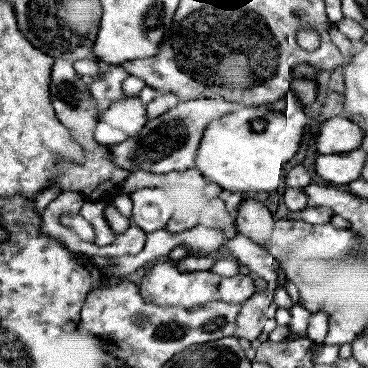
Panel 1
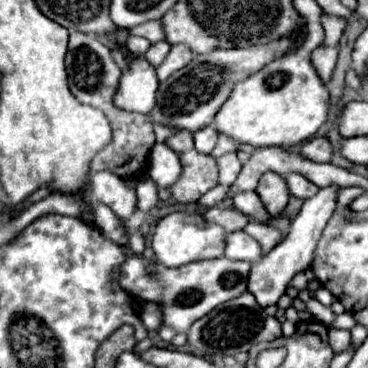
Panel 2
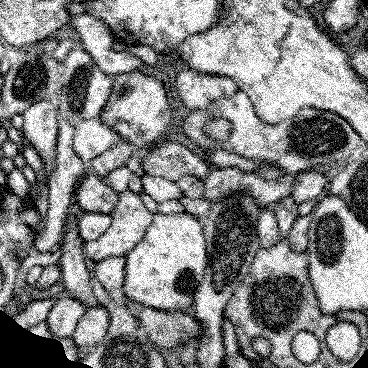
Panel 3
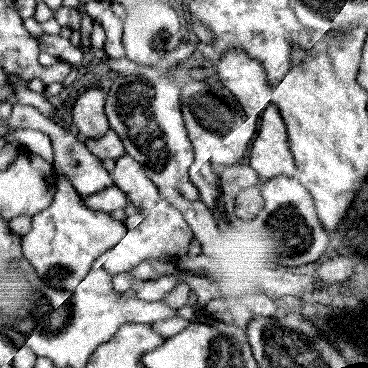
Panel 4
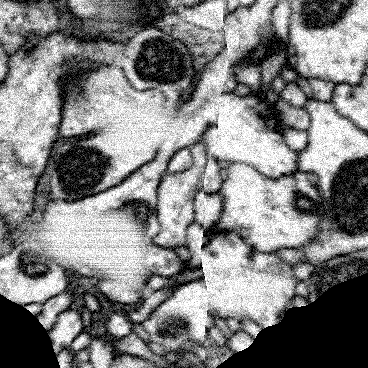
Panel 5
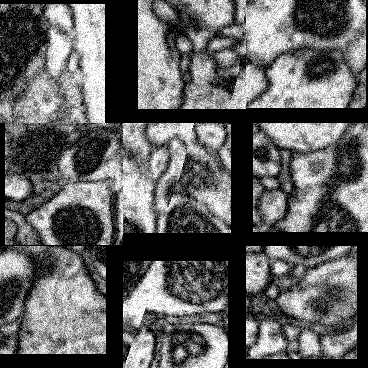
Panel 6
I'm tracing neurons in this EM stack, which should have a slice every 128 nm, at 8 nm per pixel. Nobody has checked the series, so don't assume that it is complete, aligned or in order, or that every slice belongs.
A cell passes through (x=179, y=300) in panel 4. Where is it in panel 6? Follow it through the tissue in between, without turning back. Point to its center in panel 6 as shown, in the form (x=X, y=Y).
(x=225, y=58)

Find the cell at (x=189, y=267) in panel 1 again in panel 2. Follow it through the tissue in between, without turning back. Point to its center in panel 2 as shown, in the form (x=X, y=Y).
(x=232, y=220)

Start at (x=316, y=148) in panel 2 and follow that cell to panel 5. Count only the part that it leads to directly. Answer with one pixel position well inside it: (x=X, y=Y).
(x=293, y=258)

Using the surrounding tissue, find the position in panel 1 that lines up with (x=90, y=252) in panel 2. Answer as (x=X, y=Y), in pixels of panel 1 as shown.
(x=74, y=285)

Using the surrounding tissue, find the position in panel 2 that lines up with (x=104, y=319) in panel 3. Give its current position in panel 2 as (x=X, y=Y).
(x=367, y=113)

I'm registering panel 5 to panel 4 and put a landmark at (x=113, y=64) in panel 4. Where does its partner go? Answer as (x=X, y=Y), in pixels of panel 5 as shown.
(x=86, y=289)

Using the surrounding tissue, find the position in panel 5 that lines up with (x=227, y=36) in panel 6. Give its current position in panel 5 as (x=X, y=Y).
(x=323, y=90)

